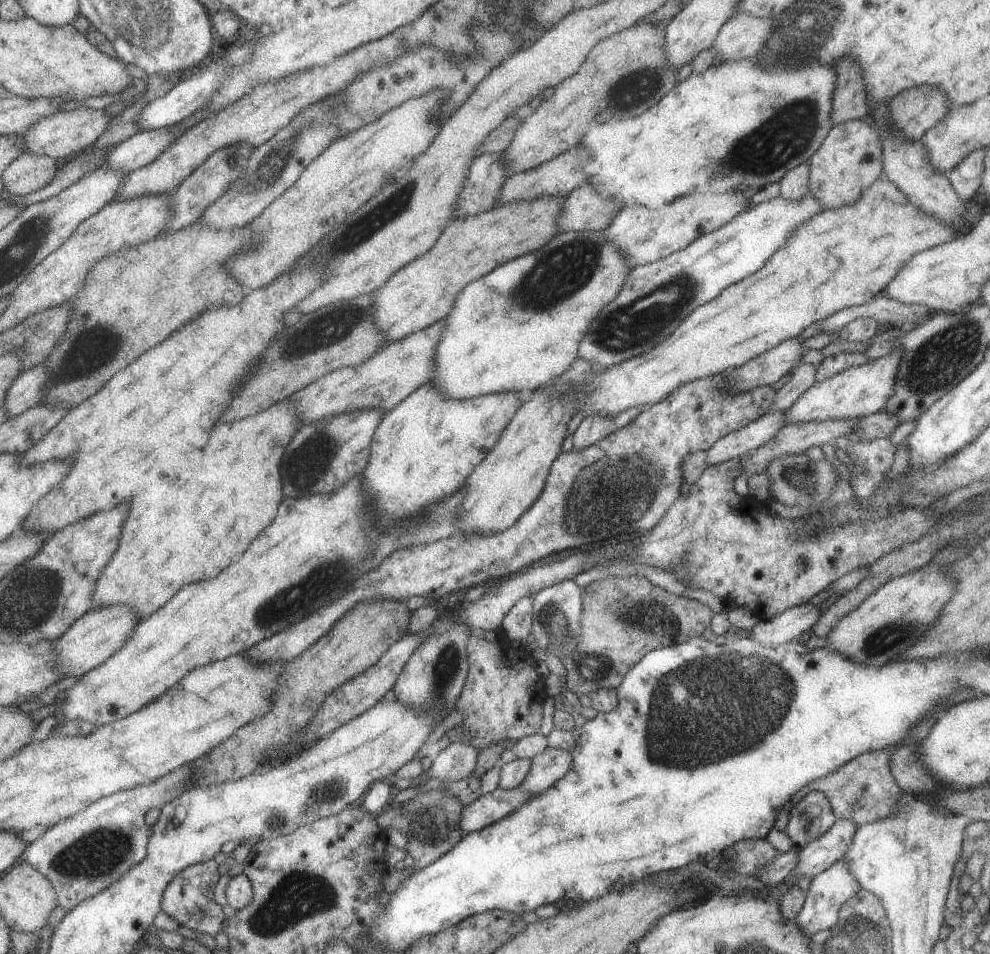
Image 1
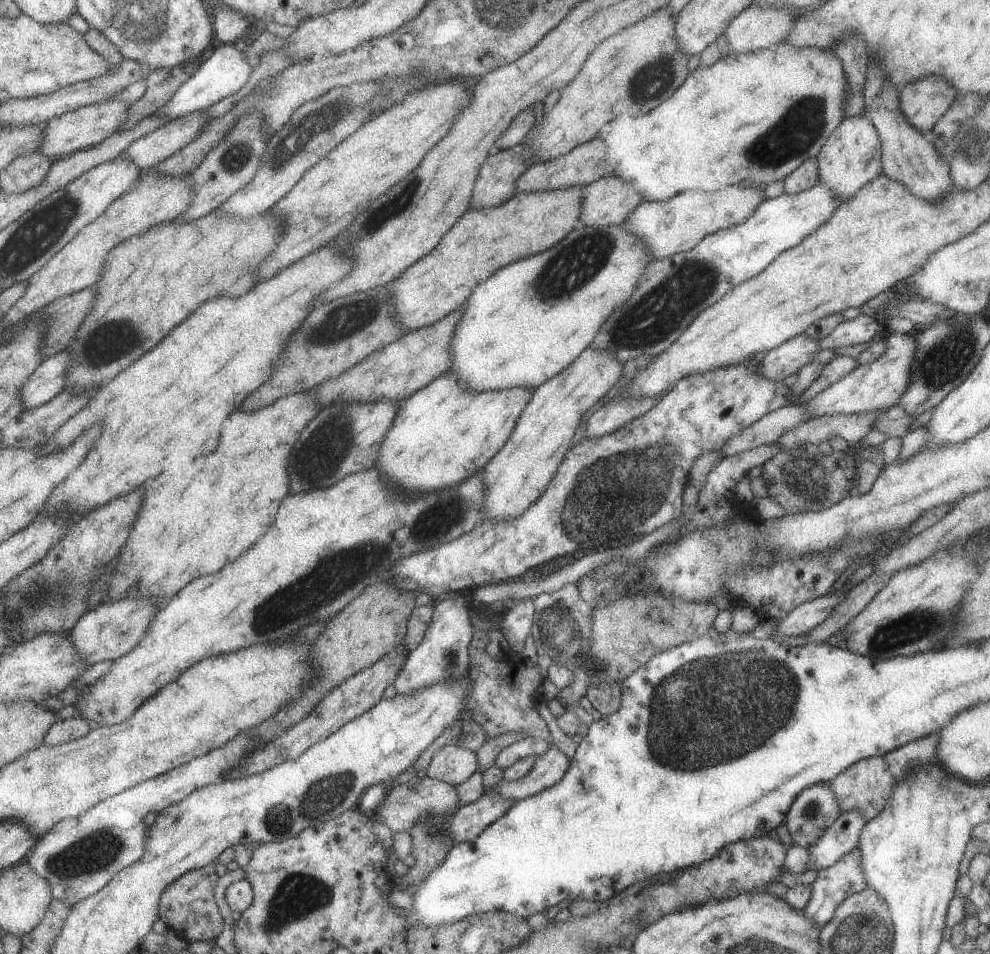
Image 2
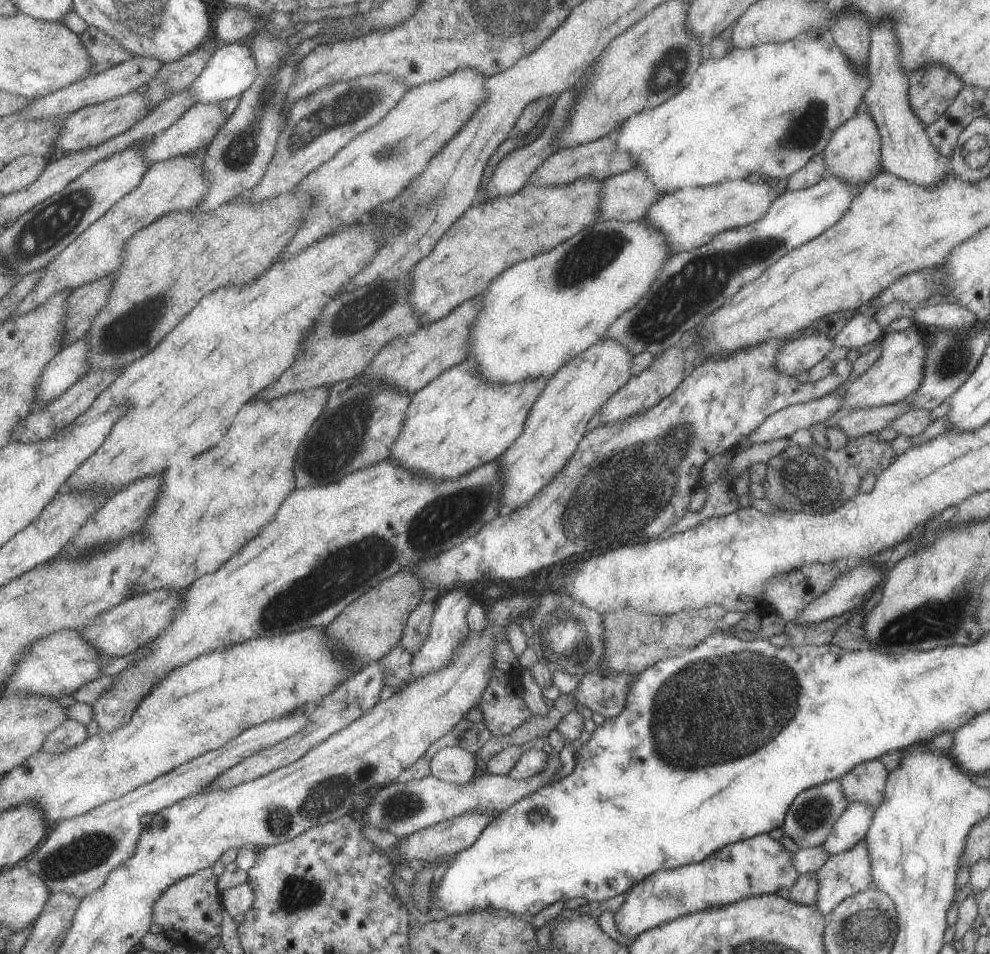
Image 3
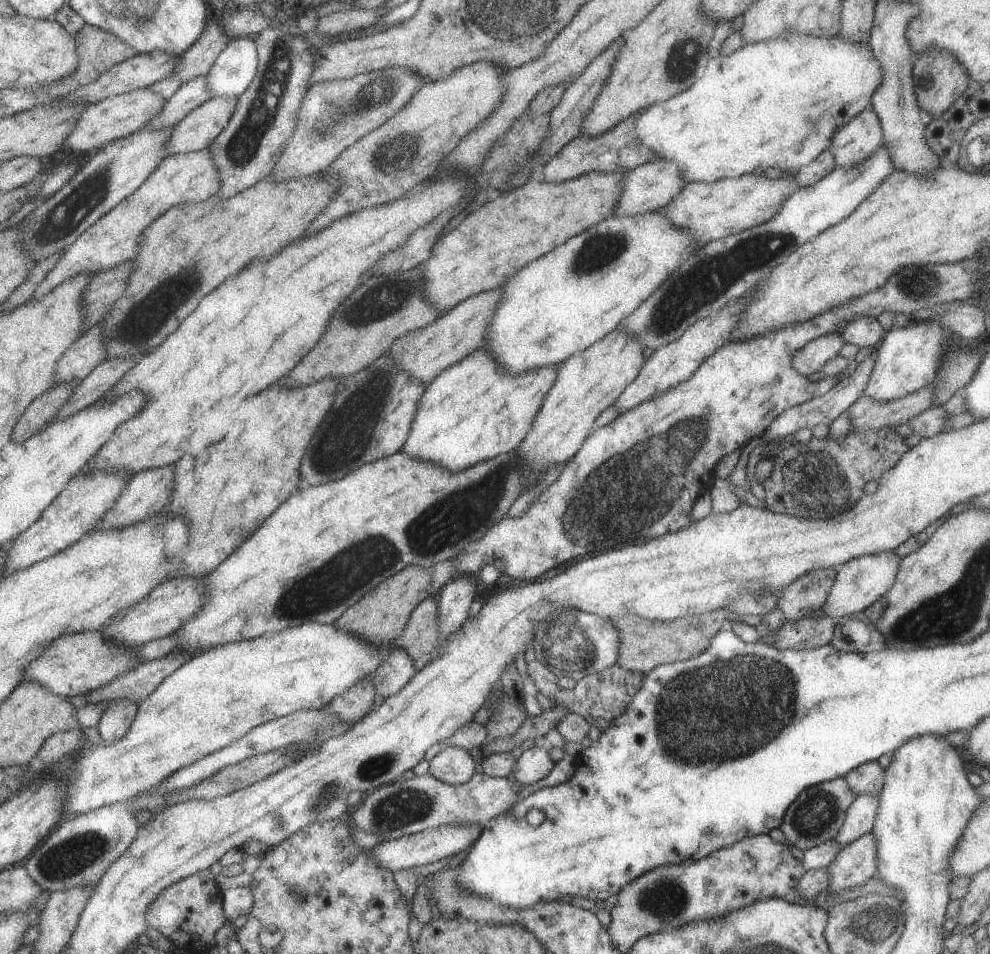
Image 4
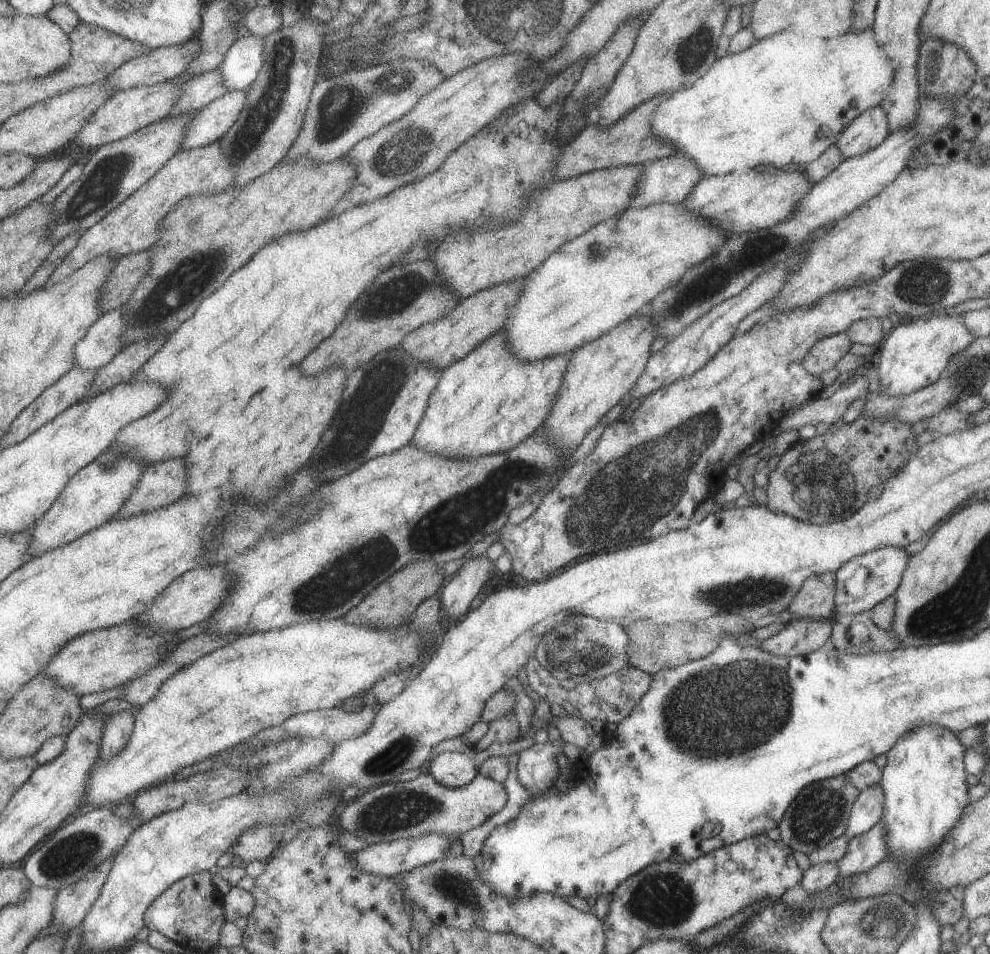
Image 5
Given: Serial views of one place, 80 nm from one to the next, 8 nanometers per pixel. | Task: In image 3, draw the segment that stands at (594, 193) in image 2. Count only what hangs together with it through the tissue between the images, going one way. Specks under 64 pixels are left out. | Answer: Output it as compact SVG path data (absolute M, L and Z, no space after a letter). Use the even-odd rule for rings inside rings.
M631 167L601 182L600 214L597 221L643 220L649 205L665 195L652 183L644 168Z

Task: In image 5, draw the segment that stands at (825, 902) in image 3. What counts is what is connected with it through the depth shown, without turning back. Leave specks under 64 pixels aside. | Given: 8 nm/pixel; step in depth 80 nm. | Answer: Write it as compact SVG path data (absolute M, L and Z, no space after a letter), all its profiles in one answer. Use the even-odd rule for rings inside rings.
M877 821L867 832L848 840L843 856L836 861L838 878L868 871L875 863L888 856L884 822Z

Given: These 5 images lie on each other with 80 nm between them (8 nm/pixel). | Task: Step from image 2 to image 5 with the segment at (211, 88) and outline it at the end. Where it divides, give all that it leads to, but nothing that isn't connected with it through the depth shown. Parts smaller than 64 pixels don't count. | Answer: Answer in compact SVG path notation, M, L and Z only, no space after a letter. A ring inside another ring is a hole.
M257 35L243 36L238 38L225 53L223 62L217 70L221 73L224 85L228 91L236 91L249 87L258 75L264 61L264 38Z

